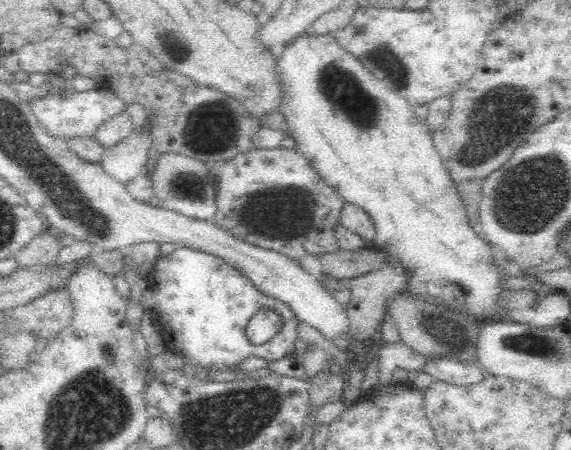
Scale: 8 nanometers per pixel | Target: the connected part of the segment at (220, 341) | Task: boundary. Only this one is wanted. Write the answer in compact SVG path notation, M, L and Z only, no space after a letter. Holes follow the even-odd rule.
M177 246L170 254L160 256L157 260L152 272L152 282L156 282L156 290L162 292L162 300L158 302L162 308L158 308L158 314L160 314L160 324L164 324L170 330L172 340L168 342L168 350L175 356L180 356L184 365L188 364L195 369L200 366L202 370L206 370L207 374L216 374L217 378L228 378L233 375L232 371L249 356L258 356L270 361L295 355L296 340L300 340L298 324L302 321L298 318L298 312L294 311L292 305L286 303L286 300L260 291L248 277L240 273L238 268L230 267L224 258L203 250ZM261 307L271 307L274 311L278 310L278 314L282 312L286 322L282 325L280 332L270 338L270 341L252 343L246 335L246 327Z

